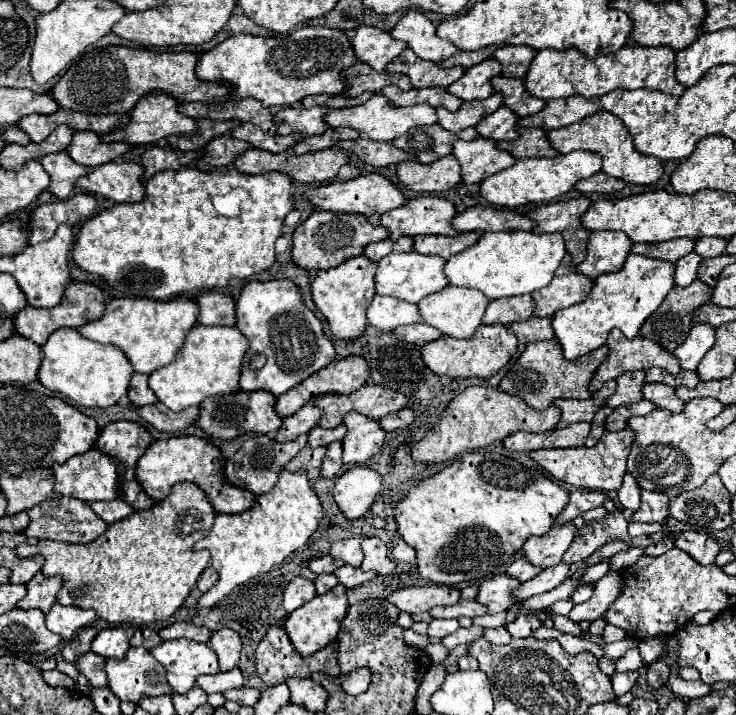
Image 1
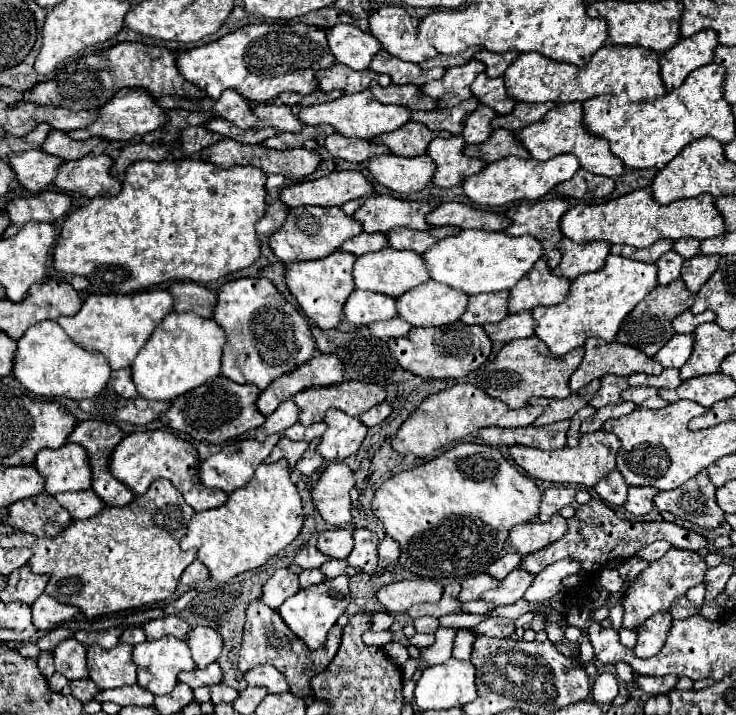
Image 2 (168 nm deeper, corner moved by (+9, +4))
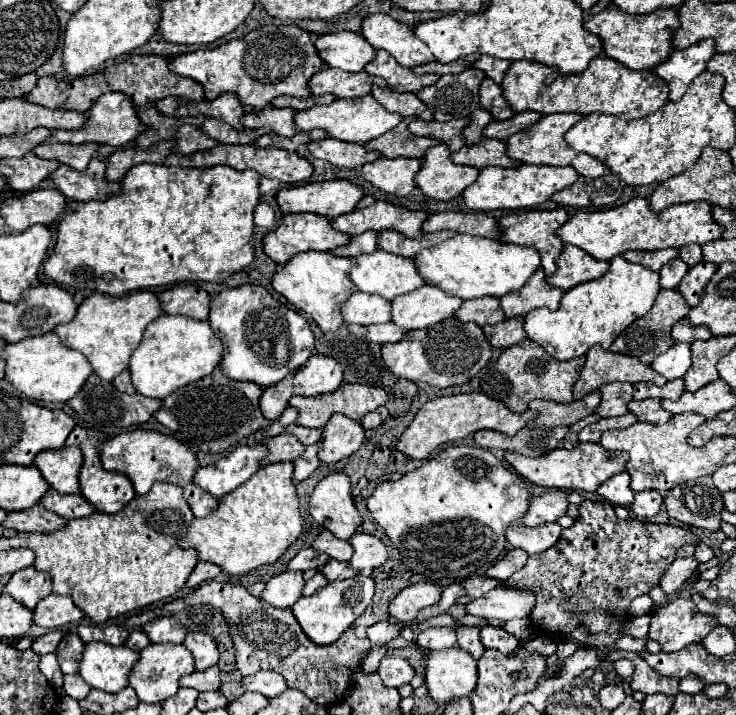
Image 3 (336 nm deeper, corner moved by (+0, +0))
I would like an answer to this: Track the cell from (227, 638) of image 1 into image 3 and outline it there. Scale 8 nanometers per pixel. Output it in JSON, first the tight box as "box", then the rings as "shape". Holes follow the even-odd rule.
{"box":[182,633,220,671],"shape":[[[188,633],[182,645],[192,651],[196,671],[204,671],[218,663],[220,653],[216,651],[216,641],[208,633]]]}

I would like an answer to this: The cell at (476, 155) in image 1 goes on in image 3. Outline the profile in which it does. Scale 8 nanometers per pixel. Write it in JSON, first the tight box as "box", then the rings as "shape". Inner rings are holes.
{"box":[416,143,478,201],"shape":[[[440,143],[426,151],[422,167],[416,175],[416,187],[430,199],[450,201],[476,181],[476,177],[478,169],[452,163],[450,151]]]}

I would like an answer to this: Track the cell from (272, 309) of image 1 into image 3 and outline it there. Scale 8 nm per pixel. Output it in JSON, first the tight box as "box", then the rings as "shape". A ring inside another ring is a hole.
{"box":[208,285,314,387],"shape":[[[242,285],[242,287],[226,289],[226,291],[220,291],[218,295],[214,295],[212,303],[210,303],[208,323],[212,325],[214,333],[224,343],[220,369],[232,381],[252,381],[260,387],[268,387],[268,385],[284,379],[284,375],[288,375],[290,371],[304,365],[308,361],[308,357],[314,353],[314,335],[310,331],[308,321],[300,313],[296,313],[296,311],[288,309],[286,305],[282,305],[280,301],[276,301],[266,289],[262,289],[258,285]]]}

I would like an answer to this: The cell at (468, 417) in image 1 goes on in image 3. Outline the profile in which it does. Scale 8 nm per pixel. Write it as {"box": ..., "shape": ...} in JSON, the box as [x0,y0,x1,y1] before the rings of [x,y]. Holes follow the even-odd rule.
{"box":[396,393,536,459],"shape":[[[464,393],[464,395],[450,395],[450,397],[438,397],[432,401],[426,401],[422,409],[416,413],[414,421],[406,427],[400,441],[396,443],[396,449],[410,459],[426,459],[436,447],[464,439],[478,429],[494,429],[504,435],[514,435],[520,427],[524,427],[528,421],[536,417],[534,411],[526,409],[524,413],[512,413],[504,403],[498,403],[496,399],[486,397],[484,393]]]}

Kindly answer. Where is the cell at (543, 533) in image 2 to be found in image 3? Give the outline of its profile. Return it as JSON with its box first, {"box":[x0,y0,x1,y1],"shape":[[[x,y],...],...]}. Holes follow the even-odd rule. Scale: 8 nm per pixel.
{"box":[506,523,562,555],"shape":[[[544,523],[538,527],[526,527],[526,525],[514,525],[506,529],[506,541],[512,547],[524,549],[528,555],[542,553],[556,545],[560,539],[562,527],[558,523]]]}

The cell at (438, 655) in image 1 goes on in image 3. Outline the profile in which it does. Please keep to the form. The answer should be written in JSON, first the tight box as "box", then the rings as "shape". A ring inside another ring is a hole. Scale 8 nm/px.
{"box":[456,627,484,659],"shape":[[[458,627],[456,629],[456,641],[458,645],[468,651],[474,659],[480,659],[480,655],[484,653],[484,645],[480,643],[480,629],[478,627]]]}

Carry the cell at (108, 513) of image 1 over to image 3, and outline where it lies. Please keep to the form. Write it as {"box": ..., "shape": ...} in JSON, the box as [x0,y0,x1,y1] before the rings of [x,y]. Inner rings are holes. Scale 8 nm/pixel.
{"box":[38,489,96,521],"shape":[[[48,489],[38,503],[44,509],[48,509],[48,511],[60,515],[60,517],[64,517],[66,521],[68,519],[80,519],[80,517],[92,515],[96,511],[86,499],[80,499],[80,495],[60,495],[54,489]]]}

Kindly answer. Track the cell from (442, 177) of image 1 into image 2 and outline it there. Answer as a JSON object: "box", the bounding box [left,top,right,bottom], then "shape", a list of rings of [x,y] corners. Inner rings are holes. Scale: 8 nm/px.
{"box":[367,155,435,195],"shape":[[[379,155],[371,157],[367,167],[381,185],[403,195],[421,191],[435,175],[435,161],[429,155],[411,159],[399,155]]]}

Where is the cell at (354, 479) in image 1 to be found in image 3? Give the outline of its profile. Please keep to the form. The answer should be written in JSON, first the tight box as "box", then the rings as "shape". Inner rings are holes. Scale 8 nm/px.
{"box":[308,473,362,539],"shape":[[[344,473],[324,477],[310,495],[308,511],[316,523],[338,539],[350,539],[362,517],[350,497],[350,479]]]}

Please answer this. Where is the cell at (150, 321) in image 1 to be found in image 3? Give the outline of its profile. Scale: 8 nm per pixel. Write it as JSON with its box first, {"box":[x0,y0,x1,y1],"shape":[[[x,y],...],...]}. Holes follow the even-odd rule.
{"box":[54,291,162,381],"shape":[[[134,291],[122,297],[108,297],[94,293],[78,305],[74,319],[70,323],[56,325],[54,333],[66,347],[80,351],[84,355],[92,365],[92,371],[100,379],[112,381],[128,367],[130,355],[142,341],[148,323],[152,323],[160,315],[162,315],[160,301],[150,291]]]}

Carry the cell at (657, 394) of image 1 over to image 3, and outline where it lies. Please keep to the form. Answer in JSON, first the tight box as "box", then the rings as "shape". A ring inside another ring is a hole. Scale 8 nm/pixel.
{"box":[628,399,672,425],"shape":[[[646,399],[646,401],[630,401],[628,403],[628,411],[636,415],[638,421],[644,423],[654,423],[654,425],[662,425],[666,423],[672,415],[668,415],[668,411],[664,411],[660,407],[658,399]]]}

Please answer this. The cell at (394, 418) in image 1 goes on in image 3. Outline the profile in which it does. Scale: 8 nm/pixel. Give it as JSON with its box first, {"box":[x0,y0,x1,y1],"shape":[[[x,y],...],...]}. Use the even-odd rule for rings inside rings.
{"box":[360,407,388,429],"shape":[[[378,407],[378,409],[370,411],[370,413],[366,413],[366,415],[362,417],[360,425],[362,425],[364,429],[374,429],[374,427],[378,427],[386,417],[388,417],[388,409],[386,409],[386,407]]]}

